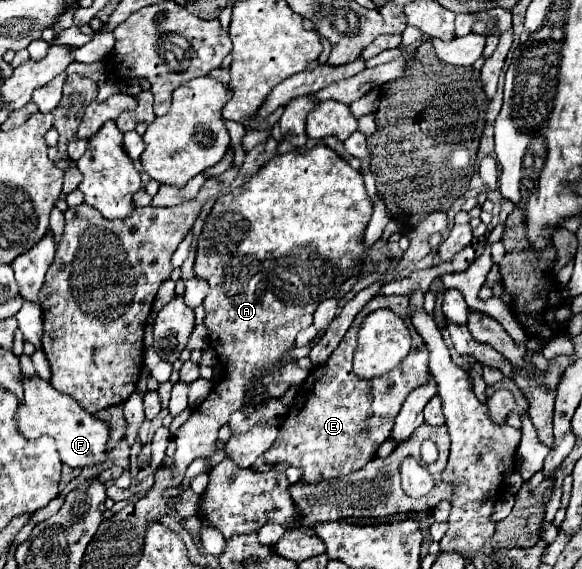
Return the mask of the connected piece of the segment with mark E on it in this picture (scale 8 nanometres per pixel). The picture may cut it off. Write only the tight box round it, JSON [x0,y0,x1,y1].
[264,296,430,486]

